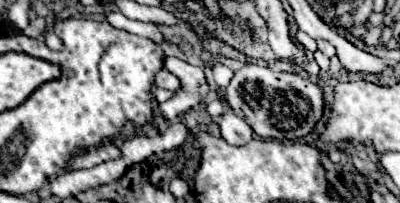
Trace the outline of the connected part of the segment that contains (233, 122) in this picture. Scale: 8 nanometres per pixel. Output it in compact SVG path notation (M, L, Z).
M234 112L222 114L218 124L220 124L222 138L232 146L244 146L252 140L252 134L254 134L252 128L242 118L238 118Z

